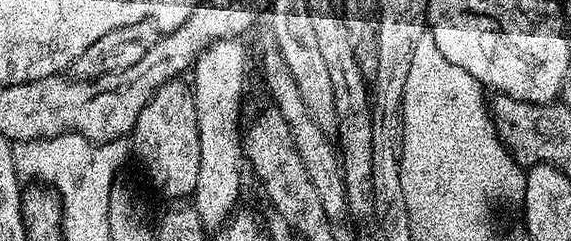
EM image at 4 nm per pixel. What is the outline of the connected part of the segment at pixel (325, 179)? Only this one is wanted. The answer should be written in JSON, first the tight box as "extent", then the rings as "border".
{"extent":[262,49,348,221],"border":[[[275,49],[269,51],[270,53],[265,55],[262,63],[266,83],[273,97],[276,98],[275,110],[280,111],[282,117],[288,122],[288,127],[292,131],[292,140],[298,149],[298,157],[302,157],[302,165],[306,165],[306,173],[310,176],[310,181],[314,184],[314,189],[322,201],[322,209],[326,209],[326,217],[339,221],[340,218],[348,215],[344,169],[339,154],[329,136],[318,129],[318,125],[314,125],[306,109],[306,101],[302,101],[302,93],[298,93],[298,81],[294,79],[294,73],[290,73],[284,58]]]}

